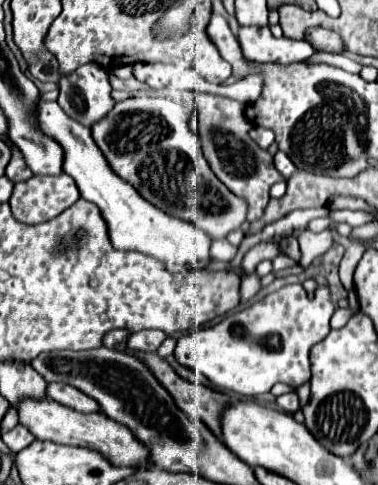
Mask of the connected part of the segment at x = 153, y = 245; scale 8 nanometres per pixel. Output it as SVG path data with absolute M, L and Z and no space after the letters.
M39 101L39 125L43 133L55 137L55 141L59 141L59 145L63 147L65 151L63 171L75 179L81 197L95 203L99 209L105 207L101 215L107 223L109 239L115 249L141 251L149 257L155 257L161 263L187 265L197 261L211 261L209 235L205 235L193 223L169 217L167 213L163 213L161 209L139 197L139 193L127 181L121 181L121 177L111 173L111 167L107 165L103 153L95 145L91 131L73 121L71 117L67 117L55 101L53 103Z

